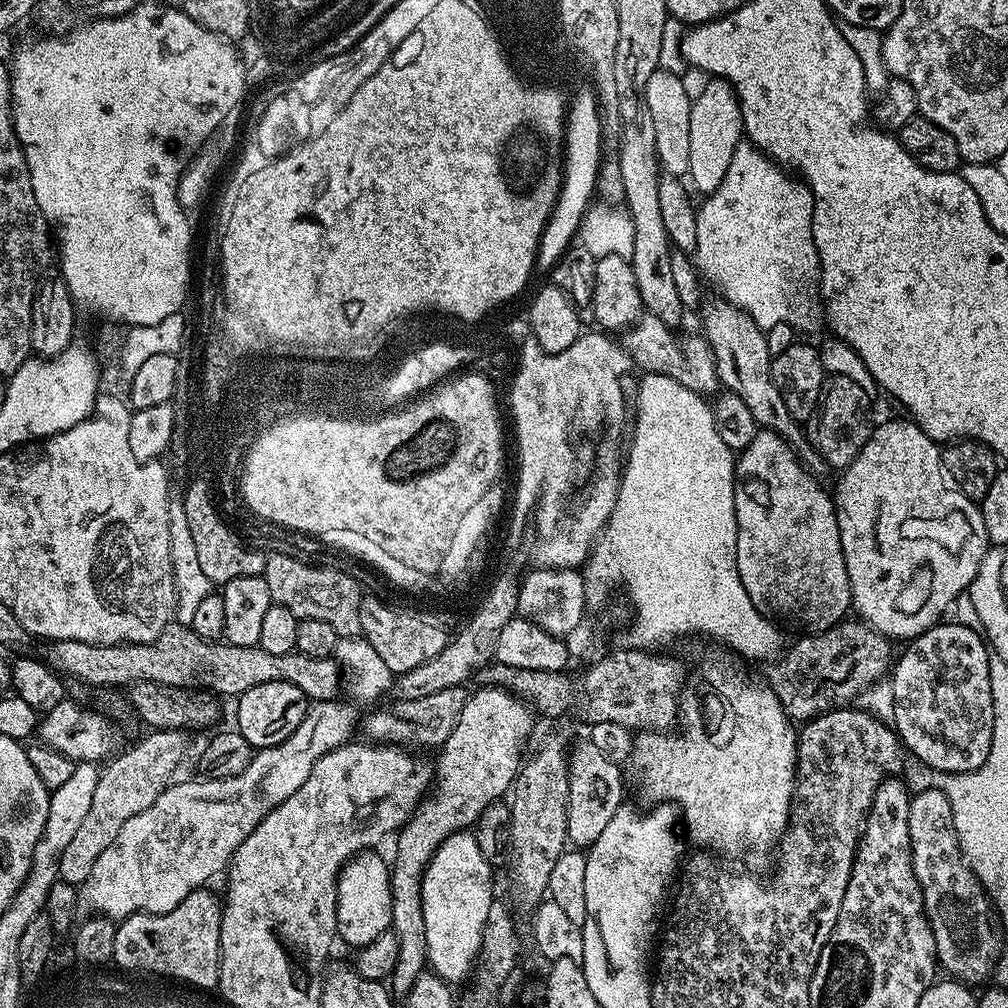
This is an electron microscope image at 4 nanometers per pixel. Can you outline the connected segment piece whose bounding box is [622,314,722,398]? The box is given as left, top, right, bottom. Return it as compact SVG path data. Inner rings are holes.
M644 314L623 333L622 347L625 354L632 359L633 365L644 372L666 374L666 378L674 378L674 382L682 382L699 396L712 398L721 391L718 378L718 366L714 358L714 350L710 350L707 340L699 335L692 336L679 344L677 333L666 327L658 318Z

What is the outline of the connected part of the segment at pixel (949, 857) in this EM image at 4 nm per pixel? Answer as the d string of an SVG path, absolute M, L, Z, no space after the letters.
M931 786L925 787L925 792L913 795L910 799L910 850L912 851L912 869L916 880L920 883L920 900L924 903L924 916L928 919L930 930L934 934L936 959L939 967L944 968L953 980L963 981L968 986L983 985L984 979L991 977L1000 961L1001 952L1005 951L1004 936L1006 930L1000 924L1000 916L996 906L986 894L986 890L978 882L978 878L970 870L960 852L960 843L954 830L954 818L950 810L950 802L942 790Z

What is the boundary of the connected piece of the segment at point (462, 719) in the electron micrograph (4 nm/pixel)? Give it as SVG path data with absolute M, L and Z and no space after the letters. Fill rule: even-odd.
M480 686L477 689L469 695L458 715L457 725L439 749L440 757L435 757L434 783L430 791L395 837L396 857L390 860L390 928L400 940L400 949L390 975L390 991L396 998L407 996L414 982L429 967L422 922L422 878L432 855L450 834L471 829L488 806L509 795L522 767L524 743L532 732L533 709L520 697L504 688Z

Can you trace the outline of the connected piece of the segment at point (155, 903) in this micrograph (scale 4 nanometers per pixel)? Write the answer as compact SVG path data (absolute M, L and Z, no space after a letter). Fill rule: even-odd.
M313 703L290 738L278 742L278 746L259 749L250 766L230 778L199 778L169 784L149 808L134 814L118 830L118 838L102 850L94 870L90 870L90 878L79 885L79 907L116 918L136 912L166 914L191 892L203 889L211 876L219 872L221 875L254 826L310 778L314 762L353 739L352 727L358 724L357 705L340 703Z

